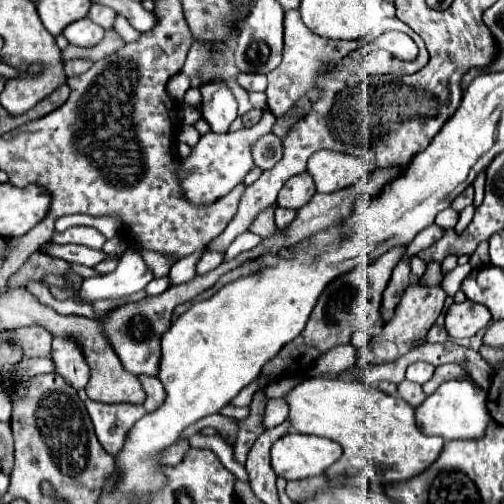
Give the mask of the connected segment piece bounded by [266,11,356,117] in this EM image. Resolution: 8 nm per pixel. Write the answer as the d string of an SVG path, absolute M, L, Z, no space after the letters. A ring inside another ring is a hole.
M286 11L284 15L284 59L282 63L268 73L268 107L276 117L282 117L308 89L314 87L314 81L320 71L334 67L348 55L352 49L356 49L356 41L334 41L334 39L322 39L320 35L312 33L300 19L298 11Z

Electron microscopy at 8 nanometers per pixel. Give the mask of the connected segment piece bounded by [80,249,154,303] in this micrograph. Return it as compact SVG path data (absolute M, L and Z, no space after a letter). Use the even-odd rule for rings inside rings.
M128 249L120 257L118 267L112 273L84 279L82 289L80 289L80 299L92 303L98 299L126 297L144 289L152 279L154 275L144 263L144 259L136 251Z

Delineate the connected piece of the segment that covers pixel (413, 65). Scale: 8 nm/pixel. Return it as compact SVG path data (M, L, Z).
M394 19L396 23L396 29L398 31L404 31L408 33L416 45L418 45L418 57L414 61L400 61L400 59L394 59L388 51L384 49L372 49L368 55L366 55L366 63L364 67L368 69L368 75L380 75L380 73L392 73L392 75L408 75L408 73L414 73L414 71L420 71L426 63L428 63L428 51L424 47L424 41L412 31L412 29L404 29L404 23Z

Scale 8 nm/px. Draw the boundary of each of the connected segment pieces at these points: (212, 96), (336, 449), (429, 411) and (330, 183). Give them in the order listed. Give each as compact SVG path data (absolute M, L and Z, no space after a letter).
M222 83L204 85L200 91L202 91L202 117L208 121L210 131L212 133L226 133L228 127L232 125L232 121L236 119L236 99L234 99L232 91Z
M286 433L272 445L272 469L286 481L322 475L342 457L342 447L326 437Z
M448 381L442 383L432 395L416 407L416 425L426 435L440 435L444 439L476 439L482 437L486 425L490 423L490 413L486 409L486 391L482 391L472 381Z
M336 151L314 153L306 171L312 175L318 193L334 193L362 177L362 173L358 173L358 157Z

